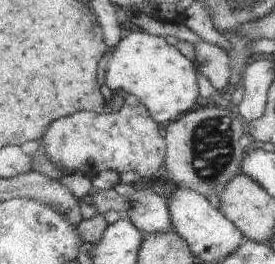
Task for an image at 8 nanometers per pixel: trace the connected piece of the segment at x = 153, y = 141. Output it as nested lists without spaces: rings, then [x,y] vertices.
[[[125,95],[122,109],[111,114],[99,114],[84,110],[59,119],[51,125],[41,140],[51,160],[68,173],[78,172],[89,177],[108,170],[118,175],[137,173],[140,177],[161,176],[168,145],[161,137],[161,125],[153,119],[152,113],[133,95]]]

